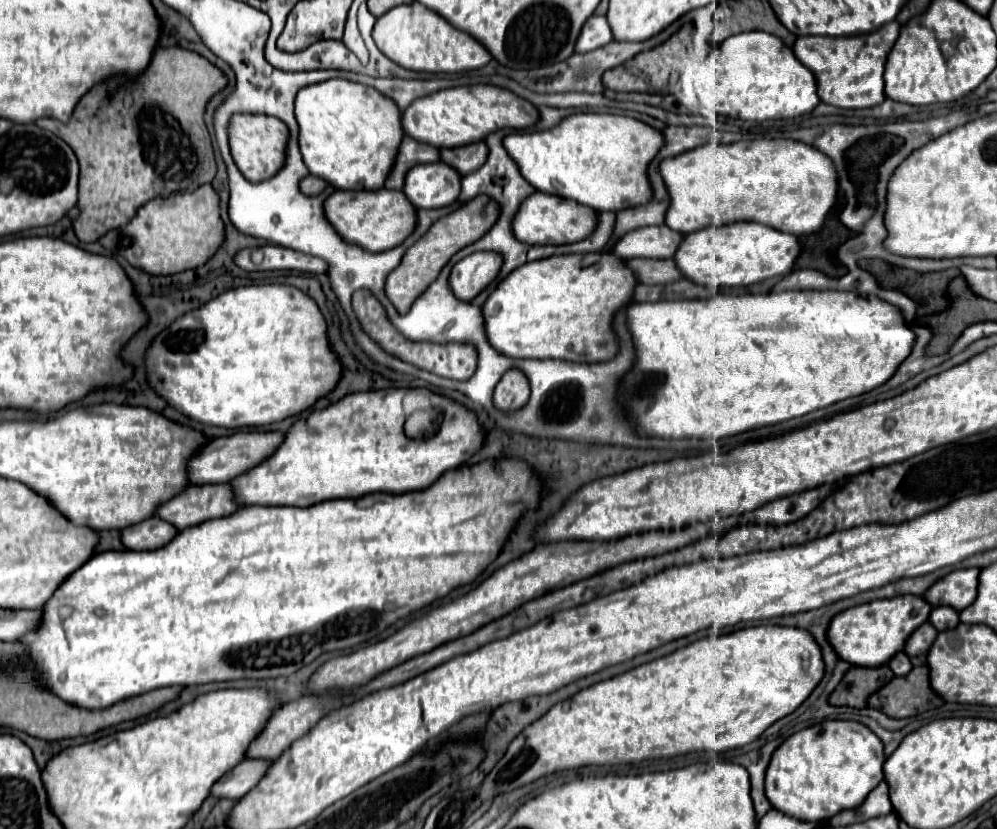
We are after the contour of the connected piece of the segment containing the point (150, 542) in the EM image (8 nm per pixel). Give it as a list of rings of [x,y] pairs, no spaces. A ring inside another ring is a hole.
[[[147,518],[139,524],[123,528],[119,534],[123,546],[129,550],[157,550],[159,546],[165,546],[177,530],[161,518]]]

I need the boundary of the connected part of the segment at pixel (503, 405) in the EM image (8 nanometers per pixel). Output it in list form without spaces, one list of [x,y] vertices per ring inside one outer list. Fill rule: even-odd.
[[[509,370],[501,382],[495,386],[493,404],[505,412],[517,412],[529,402],[529,382],[519,374],[519,370]]]

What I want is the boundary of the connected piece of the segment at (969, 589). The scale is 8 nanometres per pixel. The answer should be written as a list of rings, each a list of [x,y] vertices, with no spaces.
[[[961,568],[953,570],[945,578],[937,580],[923,596],[933,606],[955,606],[957,610],[963,610],[971,606],[977,598],[977,586],[979,586],[979,572],[981,568]]]

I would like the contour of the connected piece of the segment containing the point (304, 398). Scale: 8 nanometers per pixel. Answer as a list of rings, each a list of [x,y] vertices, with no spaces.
[[[285,284],[227,290],[207,304],[175,318],[175,322],[149,344],[145,370],[147,384],[171,408],[199,424],[221,428],[265,426],[295,416],[333,390],[341,374],[337,356],[329,350],[327,324],[317,304],[295,286]]]

